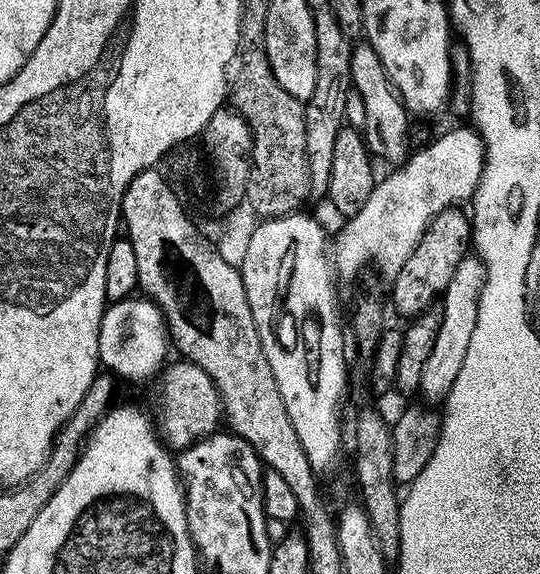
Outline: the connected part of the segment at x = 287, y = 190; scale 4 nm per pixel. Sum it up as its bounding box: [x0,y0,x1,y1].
[231,43,309,218]

